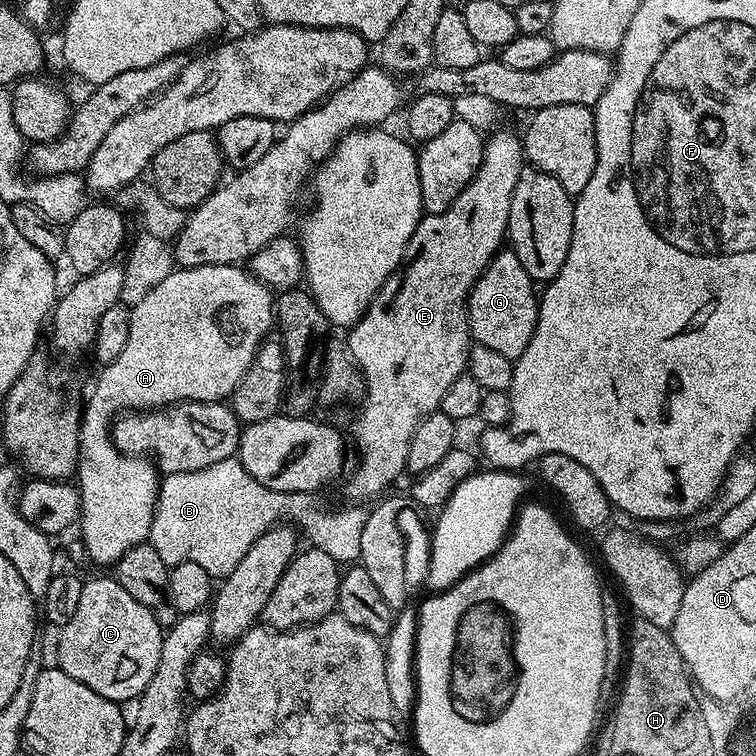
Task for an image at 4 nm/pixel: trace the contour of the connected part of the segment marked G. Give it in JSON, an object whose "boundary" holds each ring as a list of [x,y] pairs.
{"boundary":[[[510,250],[497,252],[486,270],[472,285],[472,292],[468,296],[468,330],[471,339],[516,361],[522,350],[530,346],[530,338],[534,334],[540,309],[536,288],[537,285],[530,278],[530,274],[522,270],[518,254]]]}

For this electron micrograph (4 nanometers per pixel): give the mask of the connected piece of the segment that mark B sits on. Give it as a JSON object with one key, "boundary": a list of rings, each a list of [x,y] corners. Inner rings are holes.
{"boundary":[[[239,459],[214,462],[214,466],[206,466],[202,470],[167,474],[161,479],[159,498],[156,501],[154,522],[151,523],[151,543],[158,556],[168,567],[180,565],[182,562],[197,562],[214,578],[228,576],[230,570],[238,566],[243,555],[267,529],[275,527],[286,518],[309,539],[309,545],[325,551],[339,564],[352,564],[359,561],[362,548],[363,527],[369,509],[360,504],[346,504],[344,508],[330,508],[321,493],[294,491],[284,492],[270,490],[257,479],[250,476],[246,466]]]}

